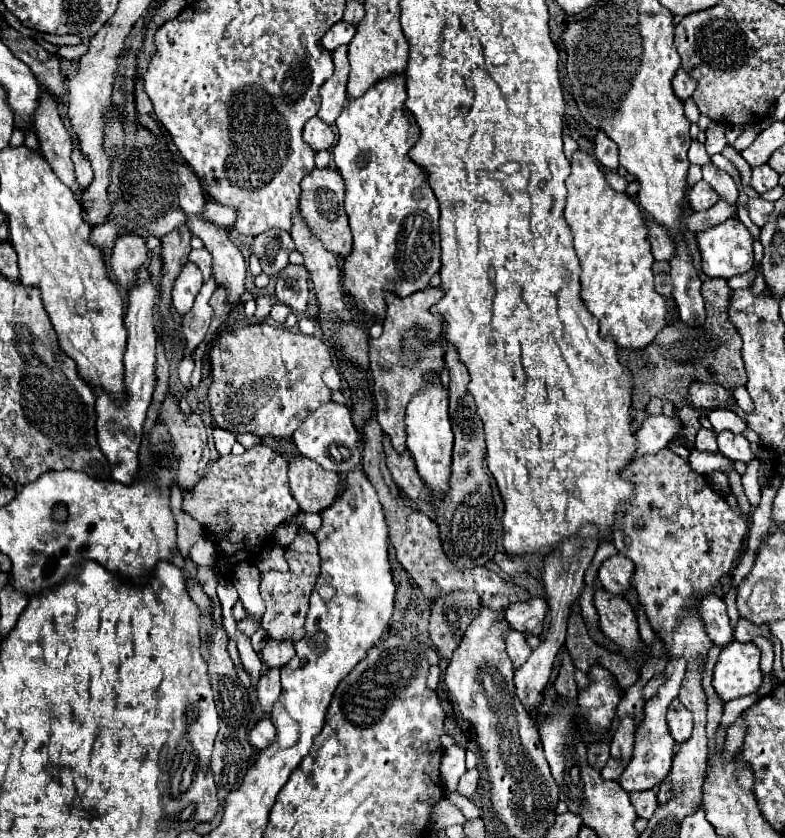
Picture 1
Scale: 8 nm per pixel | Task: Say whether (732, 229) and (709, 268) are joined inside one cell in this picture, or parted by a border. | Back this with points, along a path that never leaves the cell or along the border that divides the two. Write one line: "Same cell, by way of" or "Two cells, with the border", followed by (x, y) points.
Same cell, by way of (724, 248)

